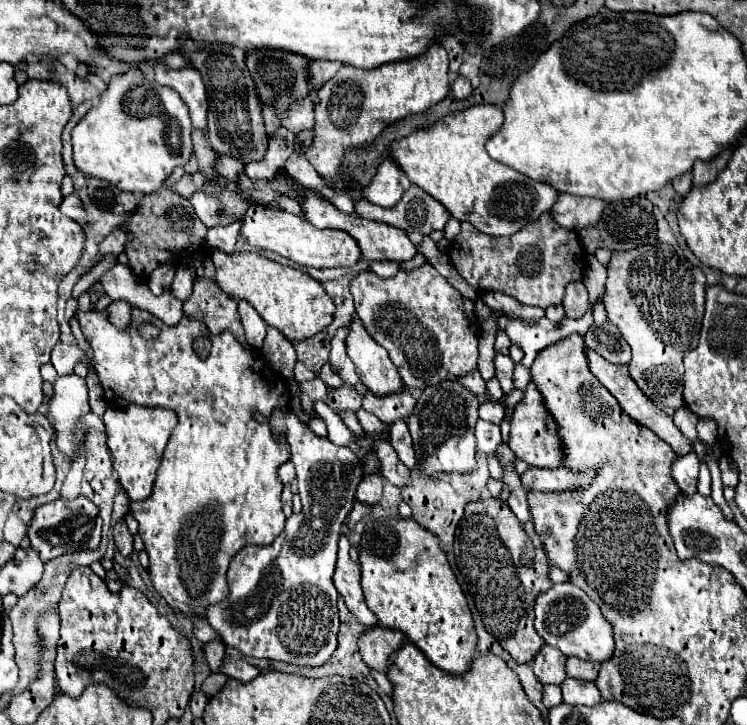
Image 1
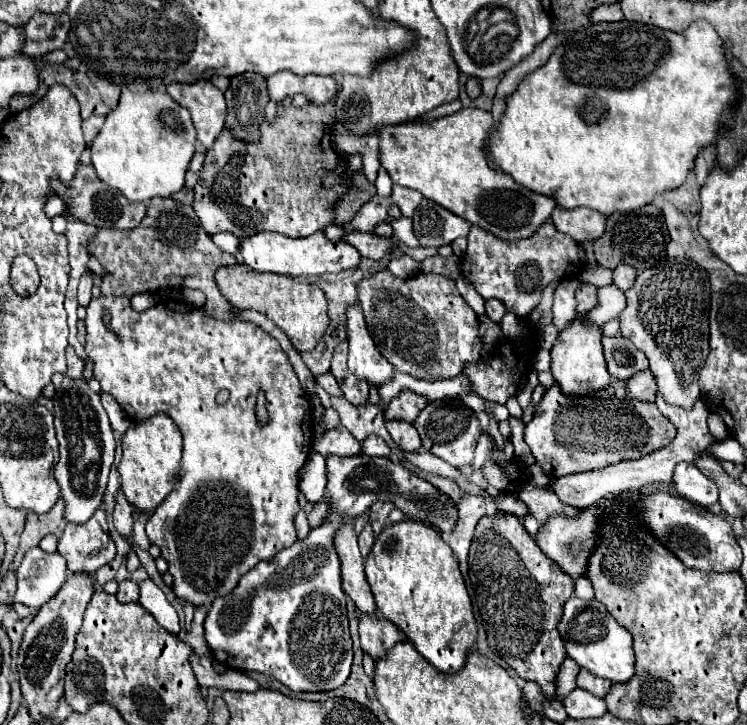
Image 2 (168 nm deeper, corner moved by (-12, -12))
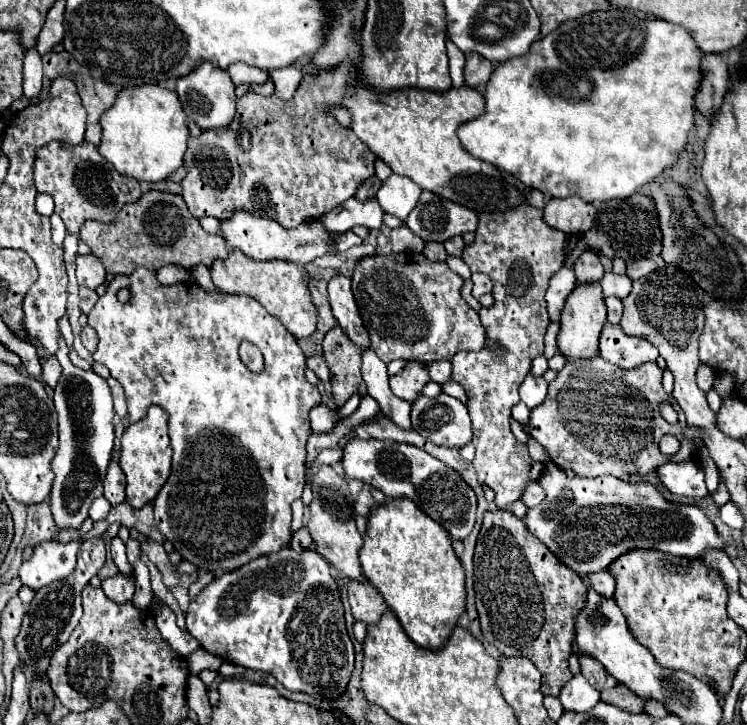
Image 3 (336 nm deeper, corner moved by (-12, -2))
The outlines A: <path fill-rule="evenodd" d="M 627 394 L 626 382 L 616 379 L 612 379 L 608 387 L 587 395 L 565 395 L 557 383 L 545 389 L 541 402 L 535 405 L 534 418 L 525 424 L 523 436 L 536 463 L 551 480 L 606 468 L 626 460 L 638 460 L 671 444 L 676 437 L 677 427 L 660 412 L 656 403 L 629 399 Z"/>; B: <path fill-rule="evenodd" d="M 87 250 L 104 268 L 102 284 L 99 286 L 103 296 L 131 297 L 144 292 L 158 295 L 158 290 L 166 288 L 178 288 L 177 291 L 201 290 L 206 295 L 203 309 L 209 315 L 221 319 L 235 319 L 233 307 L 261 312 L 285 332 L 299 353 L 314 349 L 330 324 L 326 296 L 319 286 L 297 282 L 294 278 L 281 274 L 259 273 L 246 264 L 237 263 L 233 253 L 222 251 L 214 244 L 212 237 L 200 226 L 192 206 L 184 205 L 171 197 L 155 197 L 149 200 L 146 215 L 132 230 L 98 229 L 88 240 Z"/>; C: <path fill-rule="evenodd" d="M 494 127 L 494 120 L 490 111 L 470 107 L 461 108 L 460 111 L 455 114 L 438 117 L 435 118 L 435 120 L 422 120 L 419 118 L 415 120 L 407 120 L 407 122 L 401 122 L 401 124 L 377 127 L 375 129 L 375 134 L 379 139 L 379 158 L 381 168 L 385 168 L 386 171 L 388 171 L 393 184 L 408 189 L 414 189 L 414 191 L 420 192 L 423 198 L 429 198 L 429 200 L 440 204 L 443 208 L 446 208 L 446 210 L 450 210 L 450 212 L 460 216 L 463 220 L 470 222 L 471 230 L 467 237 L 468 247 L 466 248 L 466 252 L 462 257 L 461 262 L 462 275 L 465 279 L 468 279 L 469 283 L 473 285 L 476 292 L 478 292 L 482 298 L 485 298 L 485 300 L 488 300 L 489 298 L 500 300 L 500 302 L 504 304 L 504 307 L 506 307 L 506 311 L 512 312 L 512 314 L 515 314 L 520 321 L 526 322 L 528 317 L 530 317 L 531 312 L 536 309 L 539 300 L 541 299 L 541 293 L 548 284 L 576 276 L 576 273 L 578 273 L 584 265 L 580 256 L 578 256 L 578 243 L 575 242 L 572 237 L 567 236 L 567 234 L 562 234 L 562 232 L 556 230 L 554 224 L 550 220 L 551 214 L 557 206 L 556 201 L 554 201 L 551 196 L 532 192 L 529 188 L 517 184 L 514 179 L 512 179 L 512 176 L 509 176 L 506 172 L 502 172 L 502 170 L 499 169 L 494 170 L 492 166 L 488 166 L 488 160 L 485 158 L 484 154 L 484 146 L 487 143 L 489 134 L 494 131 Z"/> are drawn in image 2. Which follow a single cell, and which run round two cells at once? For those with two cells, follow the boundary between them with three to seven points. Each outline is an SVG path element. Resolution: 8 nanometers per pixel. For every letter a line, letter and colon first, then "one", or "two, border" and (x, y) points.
A: one
B: two, border (237, 263), (221, 266), (213, 275), (219, 292), (233, 306)
C: two, border (549, 220), (527, 237), (512, 240), (502, 239), (482, 227), (471, 225)

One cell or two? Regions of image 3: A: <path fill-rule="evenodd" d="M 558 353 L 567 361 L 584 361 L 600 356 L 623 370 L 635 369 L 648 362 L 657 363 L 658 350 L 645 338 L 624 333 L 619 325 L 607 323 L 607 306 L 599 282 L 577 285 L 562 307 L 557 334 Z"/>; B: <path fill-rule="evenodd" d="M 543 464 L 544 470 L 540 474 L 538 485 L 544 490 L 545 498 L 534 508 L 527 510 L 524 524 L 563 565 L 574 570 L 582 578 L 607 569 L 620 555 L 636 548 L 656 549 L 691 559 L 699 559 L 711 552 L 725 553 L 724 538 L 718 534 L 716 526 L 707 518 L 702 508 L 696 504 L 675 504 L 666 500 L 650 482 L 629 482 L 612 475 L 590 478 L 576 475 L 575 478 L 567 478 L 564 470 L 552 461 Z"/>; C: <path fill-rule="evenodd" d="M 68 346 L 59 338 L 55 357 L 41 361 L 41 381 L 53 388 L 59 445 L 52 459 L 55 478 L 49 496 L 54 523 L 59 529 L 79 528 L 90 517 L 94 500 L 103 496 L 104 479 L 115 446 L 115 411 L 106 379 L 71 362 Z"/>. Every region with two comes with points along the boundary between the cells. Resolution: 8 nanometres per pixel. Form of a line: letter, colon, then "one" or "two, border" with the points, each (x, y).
A: two, border (607, 323), (599, 333), (599, 355)
B: one
C: two, border (55, 356), (61, 371), (54, 388)

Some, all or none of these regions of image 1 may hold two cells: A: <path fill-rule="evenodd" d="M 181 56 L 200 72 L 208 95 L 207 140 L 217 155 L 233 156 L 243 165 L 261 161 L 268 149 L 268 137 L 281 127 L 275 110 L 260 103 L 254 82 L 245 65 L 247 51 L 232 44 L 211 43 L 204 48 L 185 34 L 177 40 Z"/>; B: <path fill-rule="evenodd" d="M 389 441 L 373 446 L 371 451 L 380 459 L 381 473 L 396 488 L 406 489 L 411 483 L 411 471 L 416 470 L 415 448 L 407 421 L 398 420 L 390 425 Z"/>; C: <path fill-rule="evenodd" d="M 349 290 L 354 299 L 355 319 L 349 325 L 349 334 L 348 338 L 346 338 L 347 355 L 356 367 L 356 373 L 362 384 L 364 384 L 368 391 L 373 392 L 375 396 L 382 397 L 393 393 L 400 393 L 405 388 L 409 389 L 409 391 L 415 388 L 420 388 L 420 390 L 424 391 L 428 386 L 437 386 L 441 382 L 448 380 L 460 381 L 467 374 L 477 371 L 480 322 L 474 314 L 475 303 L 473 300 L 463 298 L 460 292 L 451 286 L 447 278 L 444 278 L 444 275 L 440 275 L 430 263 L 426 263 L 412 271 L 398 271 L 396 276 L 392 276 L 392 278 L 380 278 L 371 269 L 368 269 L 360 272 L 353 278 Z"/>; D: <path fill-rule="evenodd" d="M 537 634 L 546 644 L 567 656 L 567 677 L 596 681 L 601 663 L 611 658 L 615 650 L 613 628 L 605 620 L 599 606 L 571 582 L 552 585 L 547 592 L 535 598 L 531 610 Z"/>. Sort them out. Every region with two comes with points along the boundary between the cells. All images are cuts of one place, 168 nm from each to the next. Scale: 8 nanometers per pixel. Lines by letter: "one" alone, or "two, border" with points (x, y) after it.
A: two, border (264, 106), (261, 109), (261, 116), (263, 126), (268, 135)
B: two, border (389, 441), (396, 456), (411, 470)
C: two, border (355, 317), (367, 333), (387, 352), (406, 387)
D: two, border (567, 658), (576, 656), (580, 659), (600, 663)

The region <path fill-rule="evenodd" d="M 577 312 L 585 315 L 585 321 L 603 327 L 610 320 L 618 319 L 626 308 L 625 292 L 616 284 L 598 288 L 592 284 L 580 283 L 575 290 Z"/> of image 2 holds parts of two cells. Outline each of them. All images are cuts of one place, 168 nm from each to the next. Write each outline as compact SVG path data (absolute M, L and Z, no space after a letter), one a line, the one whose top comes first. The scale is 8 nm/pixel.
M580 283L578 288L575 290L575 298L577 301L577 312L579 315L587 315L592 308L595 308L598 304L598 293L599 288L588 283Z
M614 283L599 288L597 298L598 304L585 315L585 321L597 324L597 327L603 327L608 321L618 319L627 306L625 292L622 292Z

